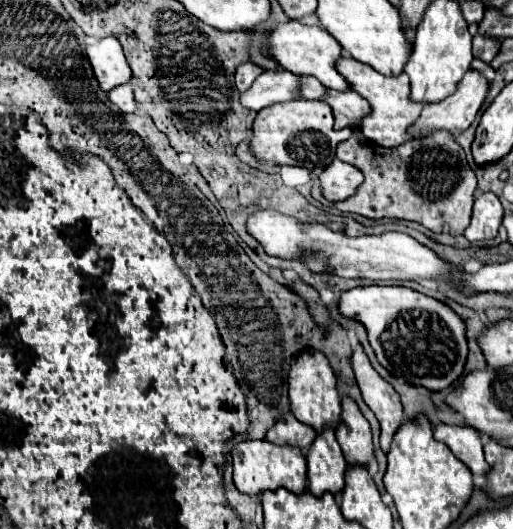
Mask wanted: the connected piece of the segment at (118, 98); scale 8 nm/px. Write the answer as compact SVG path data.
M129 83L111 89L111 91L109 91L109 99L111 99L111 103L115 103L123 113L133 113L135 107L137 107L137 99L135 99L133 87L131 87Z

